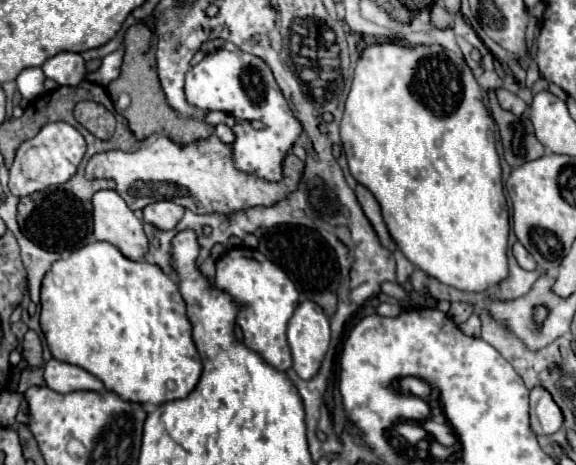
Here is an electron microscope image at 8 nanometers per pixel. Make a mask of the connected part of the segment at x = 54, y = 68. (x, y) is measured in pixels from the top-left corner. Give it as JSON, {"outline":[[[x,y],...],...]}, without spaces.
{"outline":[[[58,53],[42,65],[42,71],[46,79],[56,81],[58,85],[78,85],[86,73],[84,59],[78,53]]]}

